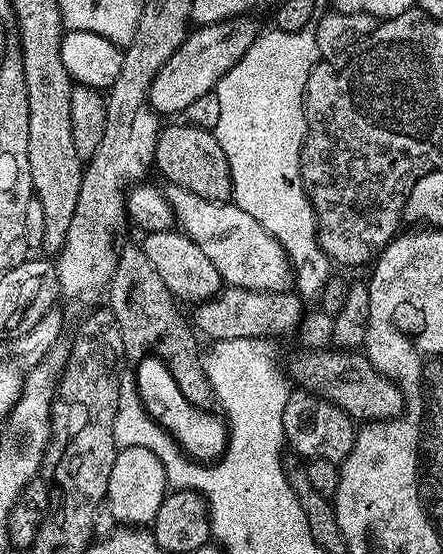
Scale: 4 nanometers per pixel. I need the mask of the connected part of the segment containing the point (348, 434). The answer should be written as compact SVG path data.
M300 388L294 389L287 400L287 408L283 408L283 432L288 449L294 455L302 459L322 458L331 460L338 464L345 461L346 456L351 452L355 441L355 422L348 414L335 405L334 402L328 402L325 398L320 398L318 394L310 394L308 390Z

